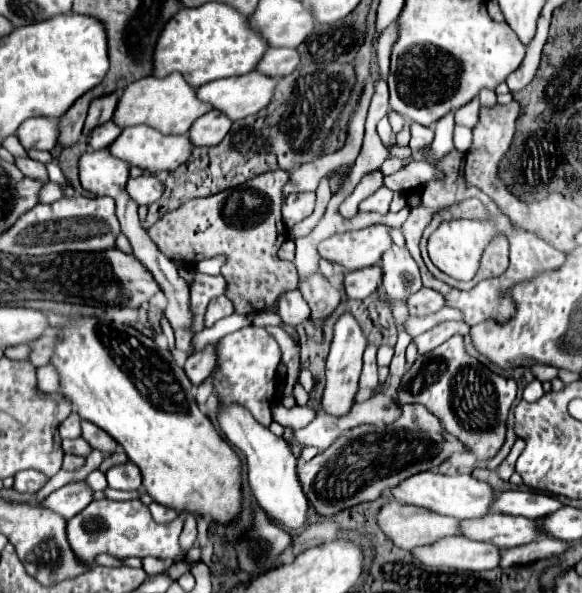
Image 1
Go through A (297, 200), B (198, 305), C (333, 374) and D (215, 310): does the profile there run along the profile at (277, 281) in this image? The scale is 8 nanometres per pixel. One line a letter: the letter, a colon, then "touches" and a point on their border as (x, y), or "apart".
A: touches (281, 215)
B: touches (226, 282)
C: apart
D: touches (231, 302)

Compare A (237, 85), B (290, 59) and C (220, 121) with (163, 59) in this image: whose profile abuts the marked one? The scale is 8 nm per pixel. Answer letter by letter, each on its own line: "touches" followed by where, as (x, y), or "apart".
A: touches (225, 77)
B: touches (260, 58)
C: apart

